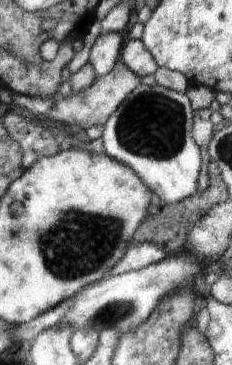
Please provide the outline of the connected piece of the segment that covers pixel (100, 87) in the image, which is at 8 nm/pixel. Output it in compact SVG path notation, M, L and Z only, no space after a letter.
M119 62L106 77L101 77L92 82L91 86L81 92L71 92L71 96L61 96L57 93L54 96L53 108L46 113L46 116L61 122L61 124L73 124L77 128L87 130L91 126L104 126L109 116L119 108L119 104L131 94L139 85L141 78L137 77L123 62Z

